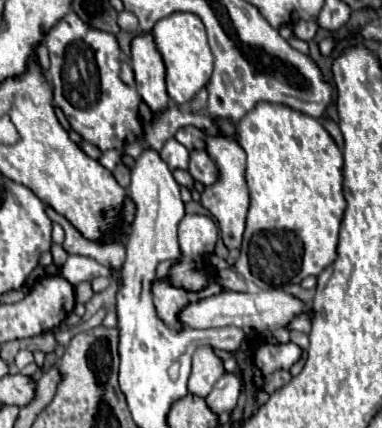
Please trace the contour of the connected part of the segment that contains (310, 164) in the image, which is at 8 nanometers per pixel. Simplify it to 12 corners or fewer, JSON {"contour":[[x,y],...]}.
{"contour":[[258,103],[232,271],[298,285],[336,259],[342,153],[310,115]]}

